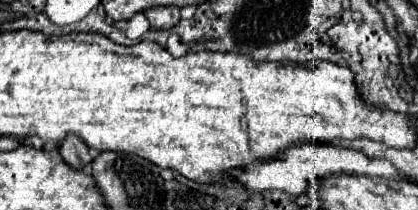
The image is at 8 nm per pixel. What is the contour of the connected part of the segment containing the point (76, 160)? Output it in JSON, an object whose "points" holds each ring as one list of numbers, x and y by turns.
{"points":[[67,137,67,141,63,141,59,145,59,153,61,153,63,161,77,171,81,171,83,165,89,165,93,161,87,145,83,145,83,141,79,141,79,137]]}

